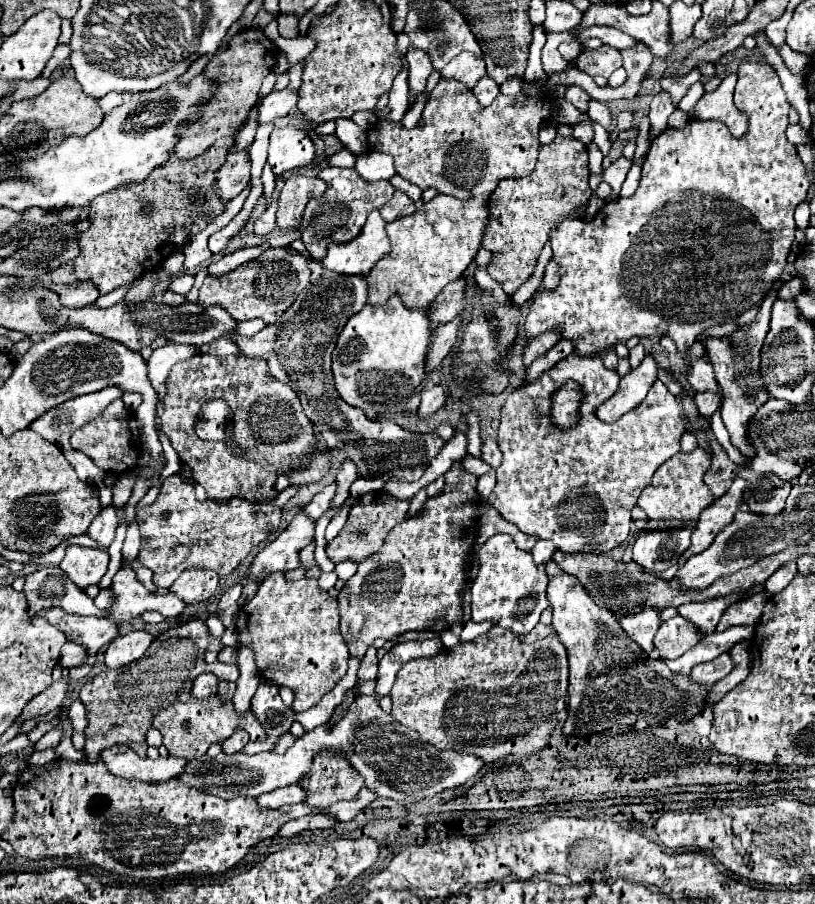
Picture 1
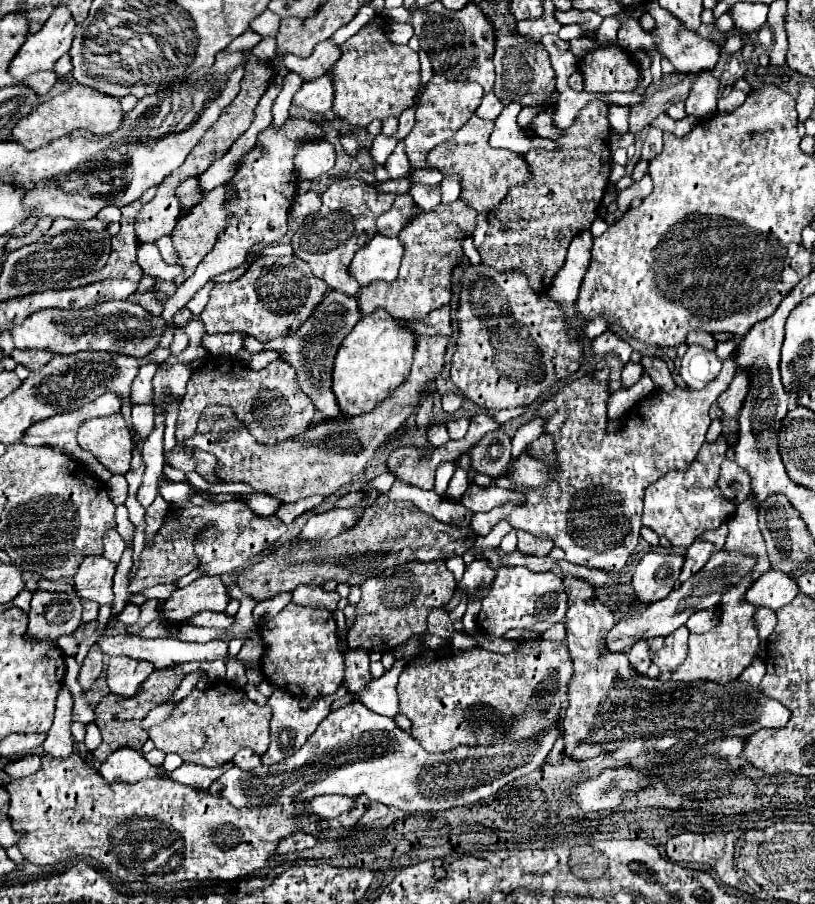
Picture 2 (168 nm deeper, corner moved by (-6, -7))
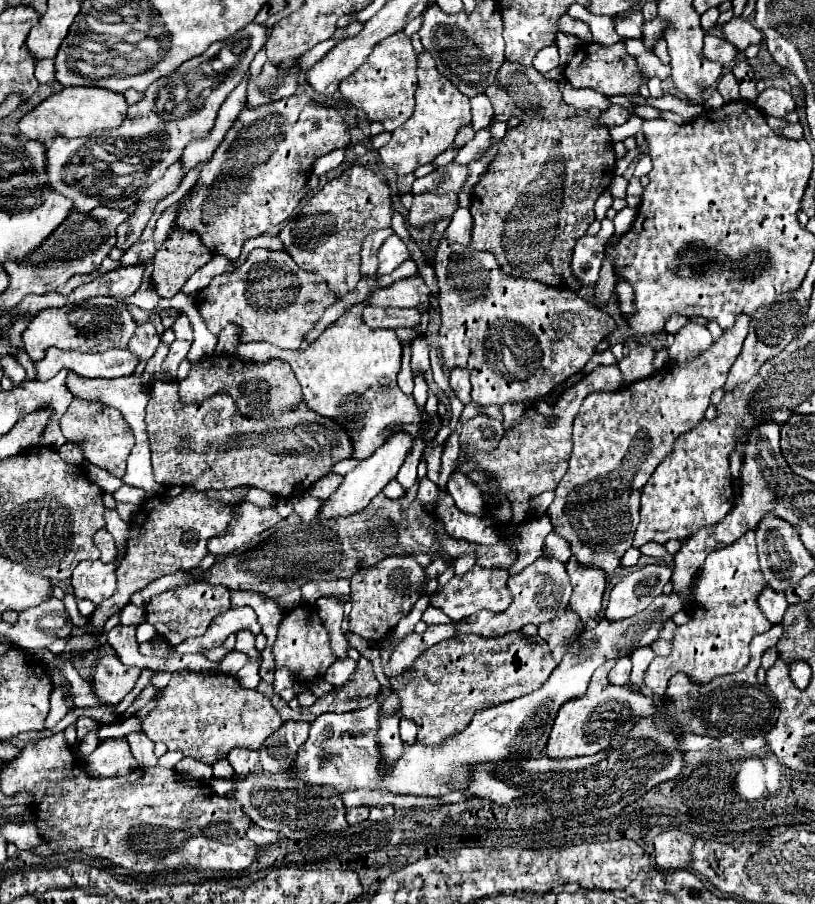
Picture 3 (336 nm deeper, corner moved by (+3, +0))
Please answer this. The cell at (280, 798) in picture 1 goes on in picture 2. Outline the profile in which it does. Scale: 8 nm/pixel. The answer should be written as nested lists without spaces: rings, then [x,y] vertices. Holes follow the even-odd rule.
[[[315,796],[303,802],[311,814],[321,818],[337,818],[341,812],[353,808],[353,800],[349,796]]]

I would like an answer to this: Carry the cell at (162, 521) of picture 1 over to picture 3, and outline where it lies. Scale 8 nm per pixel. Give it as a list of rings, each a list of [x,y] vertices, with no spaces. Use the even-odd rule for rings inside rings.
[[[242,503],[234,511],[234,519],[228,525],[226,535],[214,537],[208,543],[208,551],[214,555],[226,555],[234,549],[246,545],[262,531],[274,527],[282,517],[274,507],[258,507],[252,503]]]

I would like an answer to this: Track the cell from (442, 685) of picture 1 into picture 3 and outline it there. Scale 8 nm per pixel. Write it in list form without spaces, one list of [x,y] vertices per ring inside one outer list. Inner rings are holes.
[[[460,633],[430,647],[406,675],[390,679],[390,683],[402,701],[400,715],[418,725],[418,743],[444,745],[448,737],[462,733],[470,725],[474,711],[488,705],[496,707],[536,691],[546,683],[554,667],[556,661],[546,643],[534,643],[520,633],[492,639]]]

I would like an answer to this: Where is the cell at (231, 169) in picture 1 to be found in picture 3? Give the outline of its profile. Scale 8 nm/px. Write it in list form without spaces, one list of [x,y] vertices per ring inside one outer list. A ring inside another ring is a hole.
[[[172,233],[156,251],[152,283],[160,297],[174,297],[188,277],[210,261],[210,249],[196,235]]]

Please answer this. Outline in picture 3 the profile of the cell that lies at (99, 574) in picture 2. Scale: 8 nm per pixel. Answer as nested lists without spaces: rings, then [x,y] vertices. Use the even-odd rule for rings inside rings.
[[[102,561],[80,563],[70,581],[78,599],[90,599],[94,605],[100,605],[116,593],[116,565]]]

